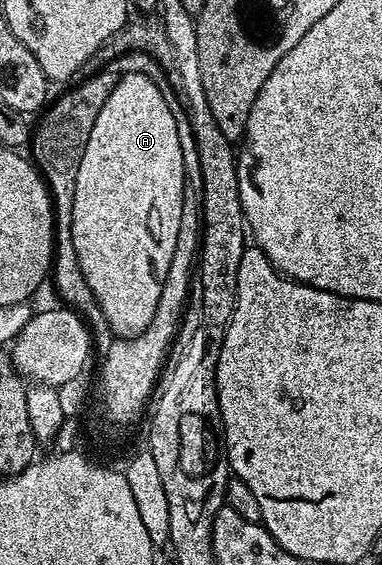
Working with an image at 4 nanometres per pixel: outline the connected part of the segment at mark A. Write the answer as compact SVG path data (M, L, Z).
M140 76L123 81L119 85L115 97L110 97L106 107L101 107L99 122L93 123L91 145L85 146L83 169L77 171L77 187L73 191L73 215L71 216L71 238L73 251L77 251L77 263L87 273L87 281L91 281L91 289L99 293L99 302L107 309L107 317L119 333L135 333L135 329L143 329L147 325L147 317L151 317L151 309L155 309L155 297L159 297L159 281L163 281L163 269L167 269L167 256L171 253L171 245L175 245L175 225L179 225L179 144L177 144L177 127L179 121L171 110L171 105L162 93L155 93L156 79L143 81Z

